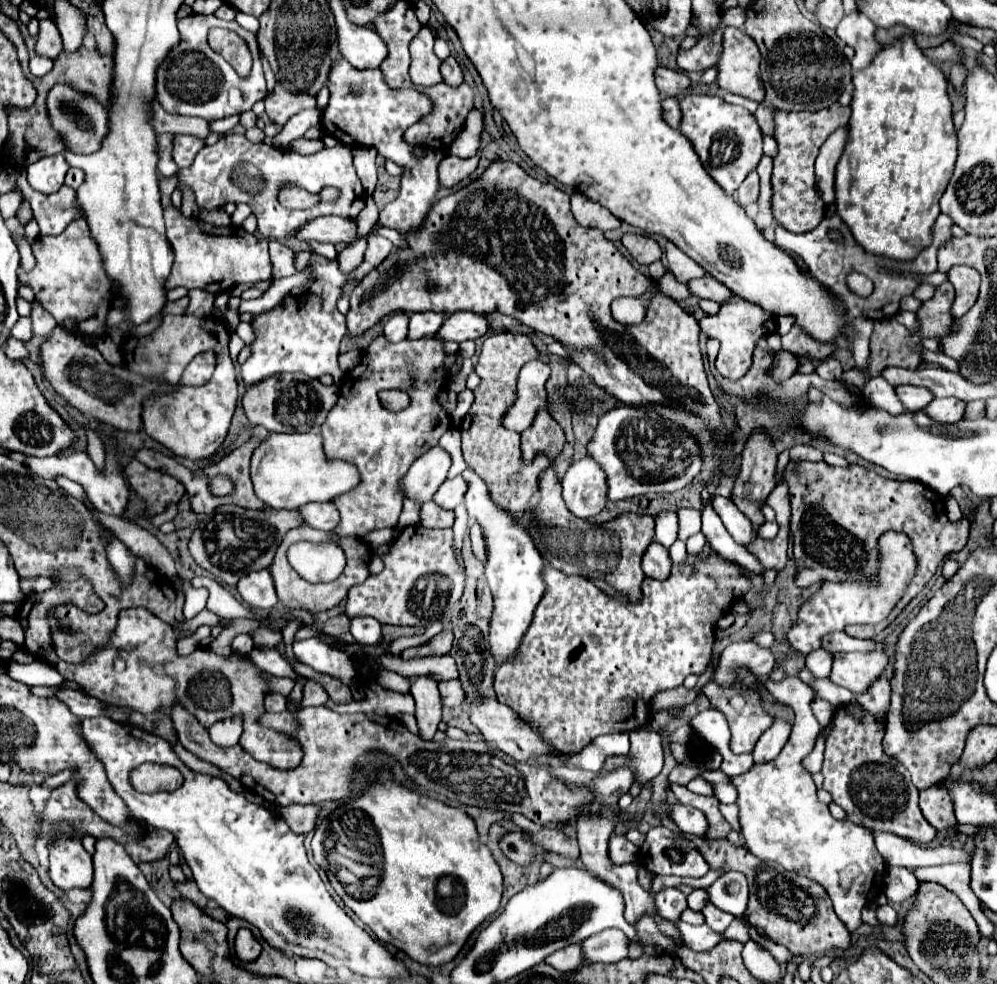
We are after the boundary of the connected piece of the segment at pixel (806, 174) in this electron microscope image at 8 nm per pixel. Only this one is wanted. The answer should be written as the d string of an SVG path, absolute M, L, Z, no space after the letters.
M839 102L816 112L779 110L779 120L775 120L775 140L777 140L779 152L773 158L771 210L773 210L775 222L783 226L785 230L795 232L795 234L811 232L823 220L825 206L819 198L819 192L815 190L813 164L815 164L821 144L829 138L829 134L845 126L849 122L849 116L851 116L849 106L843 106Z

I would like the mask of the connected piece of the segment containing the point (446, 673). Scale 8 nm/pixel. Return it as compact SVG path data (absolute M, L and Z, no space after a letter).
M381 654L377 662L383 670L397 672L401 676L407 676L409 680L415 680L419 676L431 676L435 680L459 678L457 664L449 654L429 656L429 658L415 658L415 660L401 660L401 658L393 658L391 654Z

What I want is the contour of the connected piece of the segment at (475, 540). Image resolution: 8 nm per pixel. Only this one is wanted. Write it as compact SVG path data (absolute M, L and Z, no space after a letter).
M471 522L471 544L473 544L475 556L481 562L485 562L487 560L487 546L485 546L485 538L483 538L483 528L477 522Z

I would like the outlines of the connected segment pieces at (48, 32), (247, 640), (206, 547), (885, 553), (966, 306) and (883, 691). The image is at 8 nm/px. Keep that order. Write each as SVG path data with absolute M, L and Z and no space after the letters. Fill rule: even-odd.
M41 20L41 30L37 36L37 46L35 52L49 56L49 58L57 58L57 54L63 50L61 46L61 34L55 26L53 20Z
M239 634L231 644L232 652L249 654L253 649L253 640L250 634Z
M223 508L211 516L201 516L201 520L193 528L193 534L189 540L189 552L191 552L193 560L201 568L211 572L215 578L219 578L225 584L237 584L241 574L267 568L271 564L271 558L273 558L279 542L287 534L287 530L301 526L301 524L303 522L301 522L299 514L295 514L291 510L273 510L273 508L245 510L245 508L239 508L239 510L229 512ZM257 512L263 512L263 514L257 514ZM223 524L225 526L231 524L231 530L233 530L231 534L235 538L229 536L229 540L225 540L225 542L219 538ZM261 546L265 546L265 550Z
M889 530L879 536L877 540L879 550L879 570L873 580L847 580L847 582L825 582L815 594L811 594L803 604L797 608L797 622L787 632L787 640L795 646L801 654L809 654L821 648L821 638L845 630L849 624L877 624L889 616L895 604L907 592L911 580L915 578L917 560L913 554L911 538L903 532Z
M953 266L949 270L949 282L955 286L955 302L951 312L955 318L961 318L975 306L979 296L981 275L969 266Z
M879 678L879 682L875 682L875 686L867 690L867 694L855 696L855 698L859 698L859 704L867 712L871 712L879 724L885 724L887 712L889 712L889 700L891 700L891 686L887 678Z

